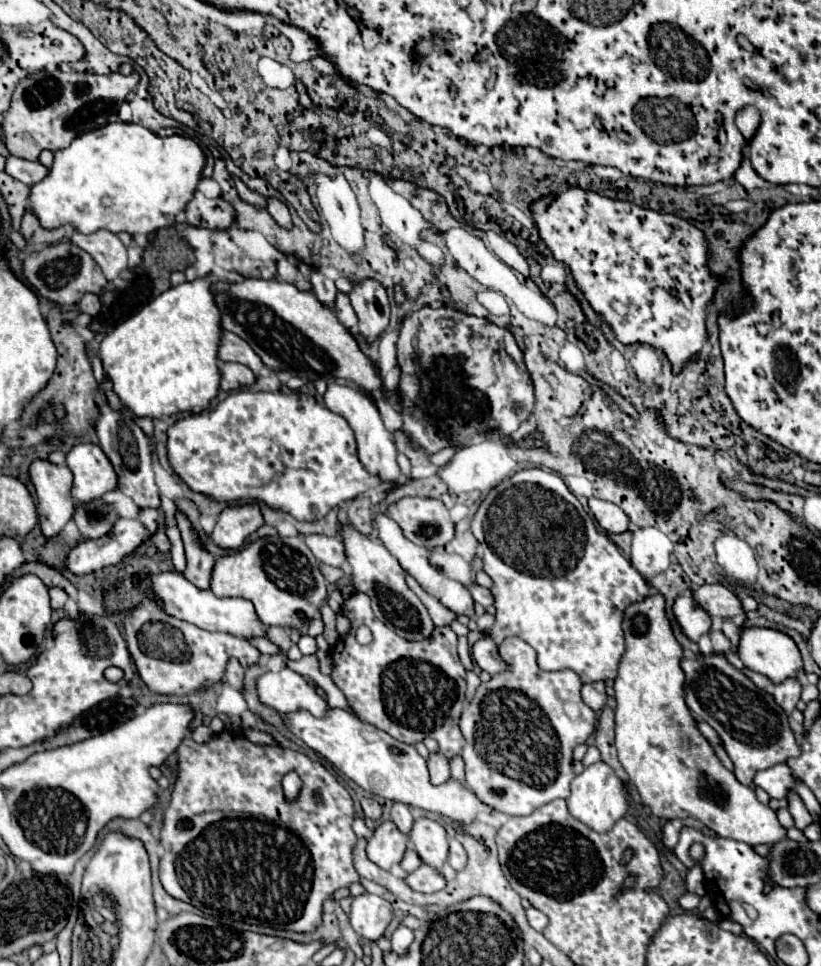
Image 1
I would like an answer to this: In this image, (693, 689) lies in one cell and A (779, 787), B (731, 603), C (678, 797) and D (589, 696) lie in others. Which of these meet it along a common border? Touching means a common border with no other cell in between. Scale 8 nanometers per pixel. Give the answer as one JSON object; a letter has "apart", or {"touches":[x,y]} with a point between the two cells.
{"A":{"touches":[766,769]},"B":"apart","C":{"touches":[683,688]},"D":"apart"}

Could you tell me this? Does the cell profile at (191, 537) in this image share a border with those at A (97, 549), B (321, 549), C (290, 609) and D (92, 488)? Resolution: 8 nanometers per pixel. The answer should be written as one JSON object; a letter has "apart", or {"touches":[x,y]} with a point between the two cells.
{"A":"apart","B":"apart","C":{"touches":[211,574]},"D":"apart"}

